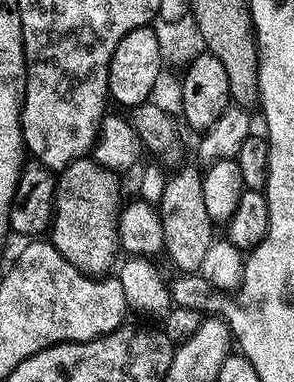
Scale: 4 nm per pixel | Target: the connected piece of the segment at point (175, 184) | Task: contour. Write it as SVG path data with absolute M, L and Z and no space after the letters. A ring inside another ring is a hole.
M183 166L179 175L169 176L164 185L164 197L156 204L159 219L163 225L162 247L166 255L179 267L182 273L201 272L208 245L216 238L215 224L208 217L204 205L204 185L199 168Z

